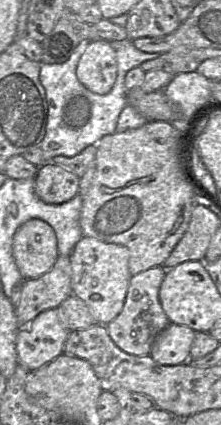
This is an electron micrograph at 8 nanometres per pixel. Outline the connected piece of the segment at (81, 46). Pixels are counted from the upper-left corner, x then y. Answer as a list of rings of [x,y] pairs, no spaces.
[[[128,38],[122,41],[110,42],[117,57],[117,78],[108,94],[99,95],[84,87],[76,76],[79,59],[89,42],[89,40],[81,41],[64,63],[41,64],[40,82],[45,89],[48,103],[46,131],[39,145],[45,163],[52,162],[52,159],[59,155],[73,157],[87,146],[97,145],[104,136],[116,132],[119,115],[128,104],[128,90],[125,87],[127,72],[161,55],[138,50],[133,45],[132,40]]]

